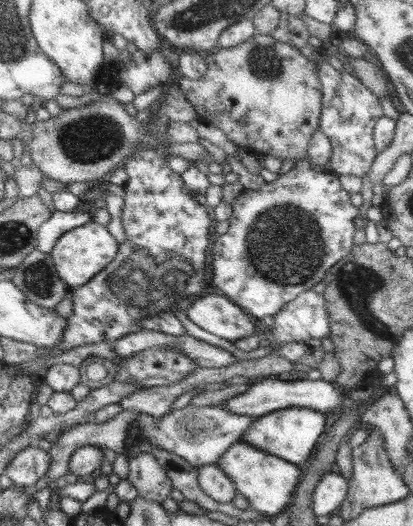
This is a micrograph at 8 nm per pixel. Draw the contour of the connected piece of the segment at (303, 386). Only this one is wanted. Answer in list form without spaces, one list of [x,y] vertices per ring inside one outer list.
[[[267,376],[264,380],[250,385],[245,391],[231,396],[228,400],[220,403],[219,406],[237,415],[258,418],[270,411],[298,407],[317,409],[324,414],[333,413],[341,405],[343,405],[341,392],[328,381],[309,380],[309,378],[304,380],[280,380],[278,377]]]

